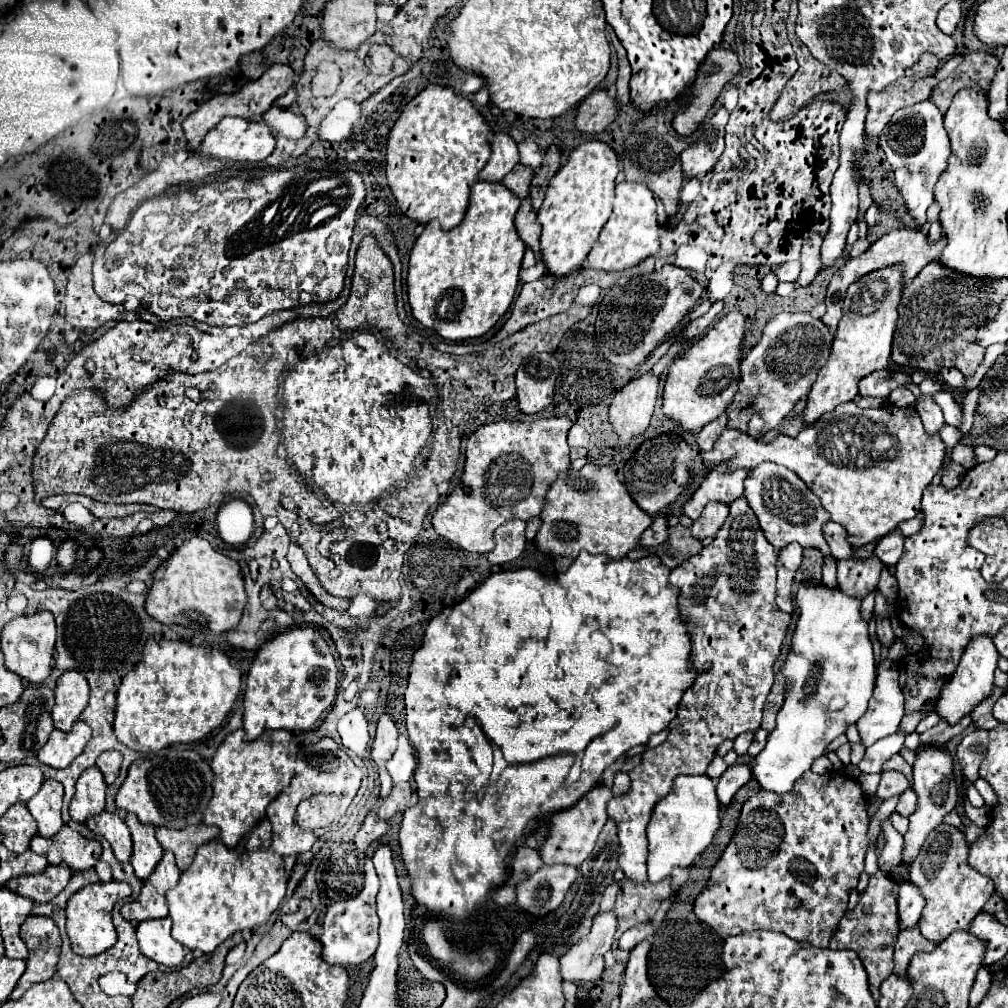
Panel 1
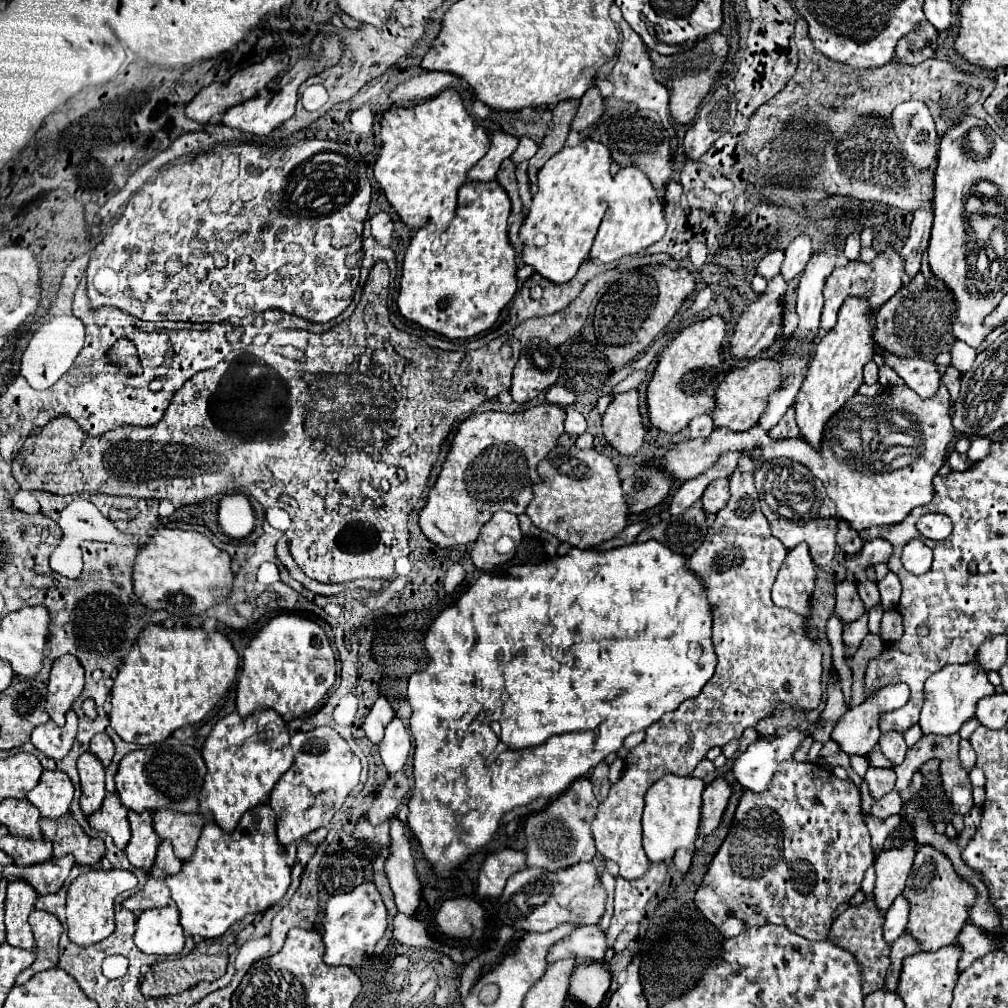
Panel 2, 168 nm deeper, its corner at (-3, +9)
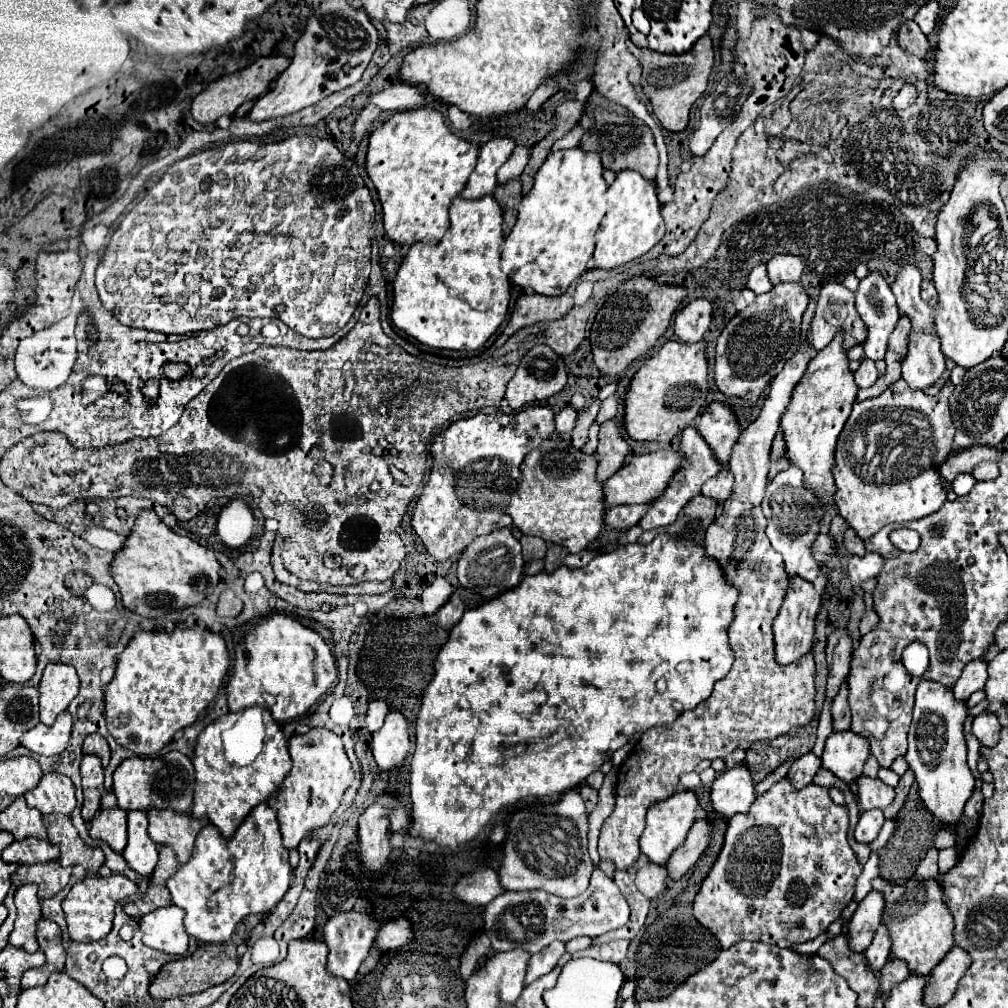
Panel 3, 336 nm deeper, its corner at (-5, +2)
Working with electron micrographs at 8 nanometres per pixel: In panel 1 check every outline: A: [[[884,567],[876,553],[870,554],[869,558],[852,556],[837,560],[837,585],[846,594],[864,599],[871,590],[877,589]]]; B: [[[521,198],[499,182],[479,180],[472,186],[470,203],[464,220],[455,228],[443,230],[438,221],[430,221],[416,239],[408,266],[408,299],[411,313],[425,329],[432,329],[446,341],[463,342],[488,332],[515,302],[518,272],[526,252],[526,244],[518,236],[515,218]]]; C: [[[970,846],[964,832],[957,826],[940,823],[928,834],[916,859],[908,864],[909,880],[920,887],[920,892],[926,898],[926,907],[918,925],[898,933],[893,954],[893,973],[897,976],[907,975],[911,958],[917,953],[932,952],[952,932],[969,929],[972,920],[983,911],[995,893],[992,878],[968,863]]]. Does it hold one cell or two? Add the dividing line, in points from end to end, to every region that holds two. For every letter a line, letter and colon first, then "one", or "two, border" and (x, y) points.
A: one
B: one
C: two, border (916, 925), (926, 937), (937, 943)

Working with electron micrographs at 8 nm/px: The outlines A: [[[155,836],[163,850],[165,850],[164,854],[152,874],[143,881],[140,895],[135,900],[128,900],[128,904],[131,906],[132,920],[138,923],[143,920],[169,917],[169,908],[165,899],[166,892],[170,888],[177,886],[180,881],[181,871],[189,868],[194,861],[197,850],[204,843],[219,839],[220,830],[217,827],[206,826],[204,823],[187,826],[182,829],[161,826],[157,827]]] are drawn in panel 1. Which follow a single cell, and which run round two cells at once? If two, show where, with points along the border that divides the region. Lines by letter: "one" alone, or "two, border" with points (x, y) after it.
A: two, border (165, 851), (169, 850), (173, 853), (175, 865), (180, 871)

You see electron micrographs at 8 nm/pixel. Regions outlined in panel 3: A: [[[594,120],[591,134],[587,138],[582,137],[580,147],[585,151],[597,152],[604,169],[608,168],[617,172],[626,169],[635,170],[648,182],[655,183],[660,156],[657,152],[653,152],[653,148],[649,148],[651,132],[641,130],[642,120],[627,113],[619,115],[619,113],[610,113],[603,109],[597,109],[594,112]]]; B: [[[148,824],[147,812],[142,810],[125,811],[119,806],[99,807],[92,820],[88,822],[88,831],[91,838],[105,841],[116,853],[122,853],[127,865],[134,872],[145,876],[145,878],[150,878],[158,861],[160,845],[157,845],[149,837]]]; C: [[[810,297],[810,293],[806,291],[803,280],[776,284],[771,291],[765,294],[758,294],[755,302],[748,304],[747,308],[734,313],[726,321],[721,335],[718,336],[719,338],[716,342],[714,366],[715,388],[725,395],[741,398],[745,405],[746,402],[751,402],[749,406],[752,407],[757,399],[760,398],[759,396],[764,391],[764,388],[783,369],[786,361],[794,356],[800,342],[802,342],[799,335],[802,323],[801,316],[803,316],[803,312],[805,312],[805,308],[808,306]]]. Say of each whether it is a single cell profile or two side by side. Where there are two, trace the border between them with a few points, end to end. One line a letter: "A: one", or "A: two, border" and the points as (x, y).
A: one
B: two, border (128, 811), (127, 841), (122, 853)
C: one

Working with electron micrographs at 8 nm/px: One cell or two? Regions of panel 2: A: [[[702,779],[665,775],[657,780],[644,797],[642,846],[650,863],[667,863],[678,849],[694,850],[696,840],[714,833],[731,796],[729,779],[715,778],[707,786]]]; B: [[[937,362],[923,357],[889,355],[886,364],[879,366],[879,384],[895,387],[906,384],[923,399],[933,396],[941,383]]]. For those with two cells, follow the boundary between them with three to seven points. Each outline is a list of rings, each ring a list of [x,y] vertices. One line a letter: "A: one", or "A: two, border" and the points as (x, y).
A: two, border (705, 785), (701, 794), (697, 831), (699, 838)
B: two, border (886, 364), (897, 373), (905, 383)

